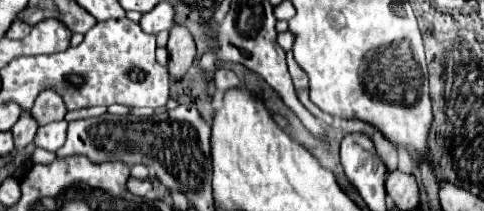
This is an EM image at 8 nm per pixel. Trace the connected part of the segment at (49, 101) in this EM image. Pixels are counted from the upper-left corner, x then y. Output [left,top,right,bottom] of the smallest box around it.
[31,91,67,125]

